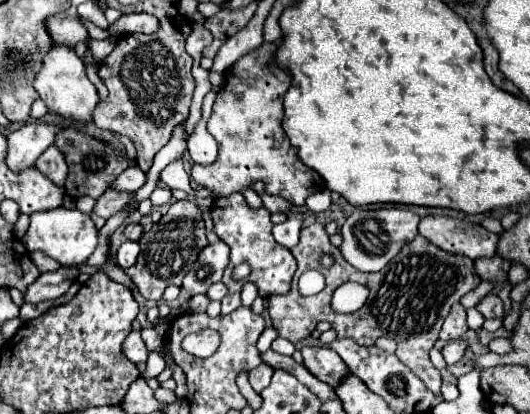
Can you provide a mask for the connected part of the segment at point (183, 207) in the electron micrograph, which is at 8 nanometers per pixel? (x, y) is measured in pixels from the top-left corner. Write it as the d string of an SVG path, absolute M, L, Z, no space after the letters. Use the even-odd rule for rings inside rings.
M186 199L174 201L170 205L168 213L158 223L154 223L152 229L148 233L144 233L138 243L140 243L138 261L136 261L136 265L132 265L126 271L126 275L134 281L134 285L146 299L160 301L162 293L168 285L178 285L178 287L182 285L184 275L192 269L198 253L208 243L204 219L202 219L198 205L192 201L186 201Z

